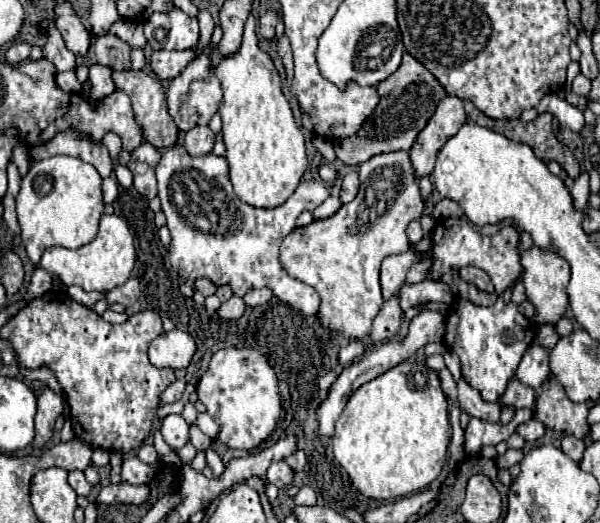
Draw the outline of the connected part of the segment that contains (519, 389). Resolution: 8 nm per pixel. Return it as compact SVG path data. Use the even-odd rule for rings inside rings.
M513 377L507 385L507 391L501 397L501 405L509 405L513 409L521 409L521 407L533 407L535 403L535 391L521 383L517 377Z

